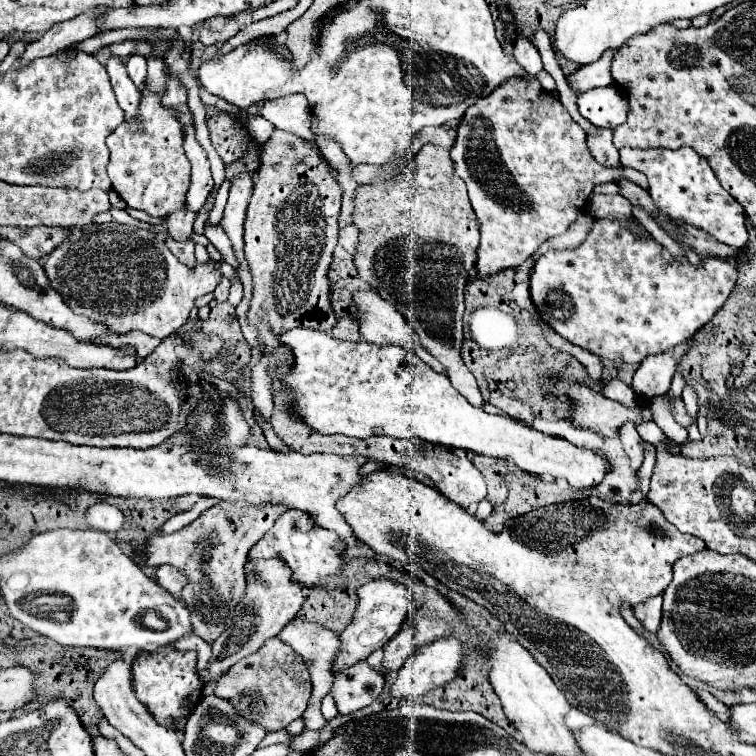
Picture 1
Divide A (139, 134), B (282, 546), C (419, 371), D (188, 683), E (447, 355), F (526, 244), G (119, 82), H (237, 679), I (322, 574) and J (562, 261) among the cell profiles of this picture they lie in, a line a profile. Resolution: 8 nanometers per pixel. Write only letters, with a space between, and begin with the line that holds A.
A
B I
C
D
E
F
G
H
J

